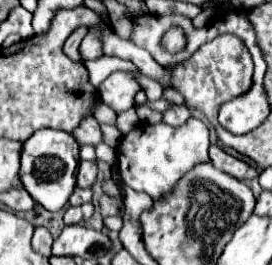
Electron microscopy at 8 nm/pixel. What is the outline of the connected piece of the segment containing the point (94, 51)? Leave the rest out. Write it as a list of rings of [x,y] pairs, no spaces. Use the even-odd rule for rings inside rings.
[[[89,28],[87,36],[83,38],[81,46],[79,46],[79,52],[83,56],[83,60],[95,60],[103,54],[103,48],[101,48],[101,32],[97,32],[97,28]]]

